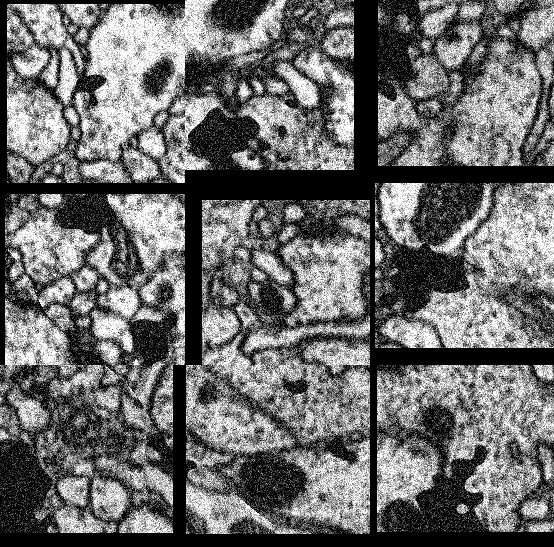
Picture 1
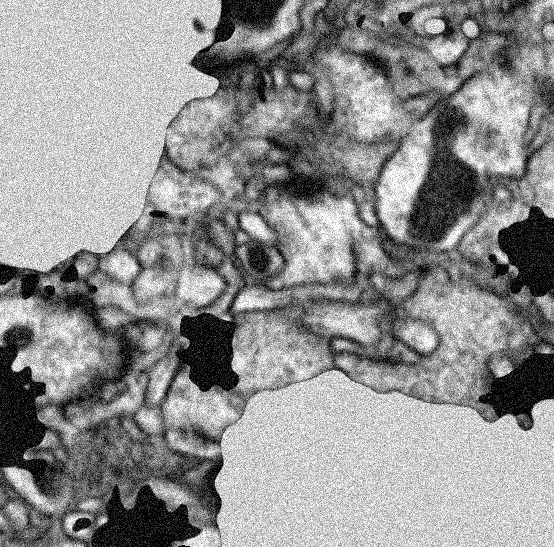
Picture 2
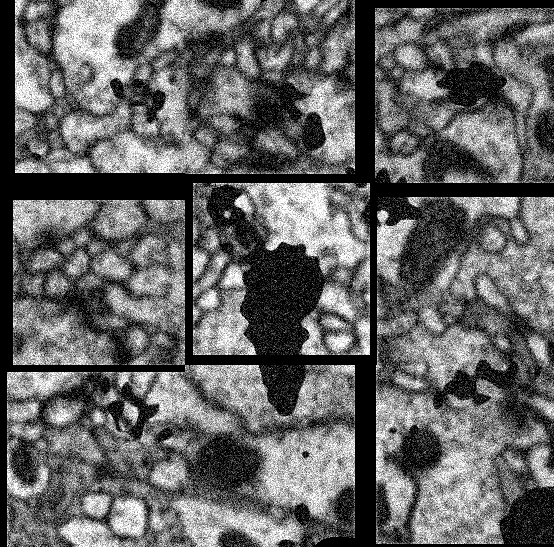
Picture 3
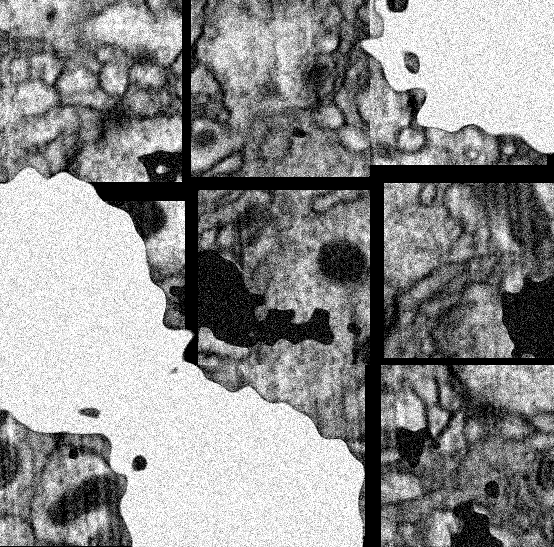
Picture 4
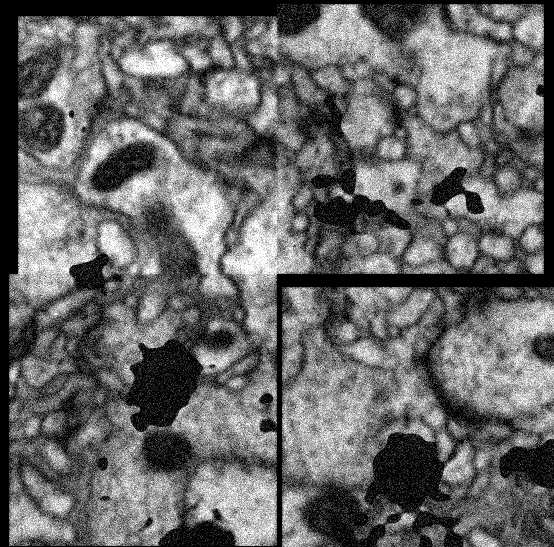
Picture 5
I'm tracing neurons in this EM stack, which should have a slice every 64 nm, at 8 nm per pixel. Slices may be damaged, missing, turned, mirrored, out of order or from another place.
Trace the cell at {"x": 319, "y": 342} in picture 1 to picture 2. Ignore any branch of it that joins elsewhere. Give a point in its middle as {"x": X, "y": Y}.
{"x": 359, "y": 323}

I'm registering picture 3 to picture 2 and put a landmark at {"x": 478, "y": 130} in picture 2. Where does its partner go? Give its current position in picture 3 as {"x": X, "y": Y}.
{"x": 469, "y": 164}

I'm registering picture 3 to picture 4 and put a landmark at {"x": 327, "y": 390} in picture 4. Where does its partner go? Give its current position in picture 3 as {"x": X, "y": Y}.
{"x": 203, "y": 381}

